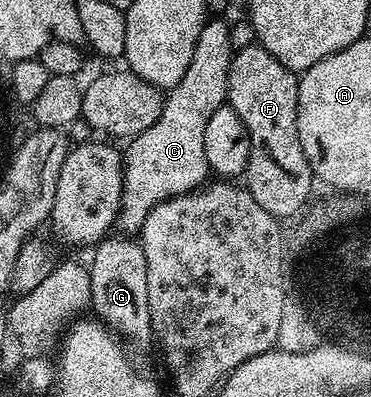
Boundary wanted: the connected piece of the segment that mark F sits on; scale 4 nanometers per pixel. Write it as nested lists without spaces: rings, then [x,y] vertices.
[[[259,44],[236,50],[228,73],[228,101],[246,124],[250,136],[250,160],[246,171],[246,188],[270,212],[281,220],[292,218],[309,205],[314,175],[298,140],[297,75],[274,60]]]

